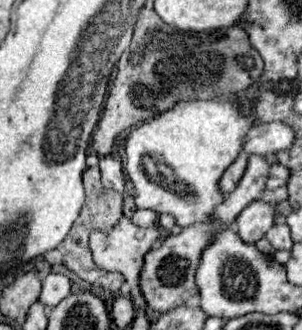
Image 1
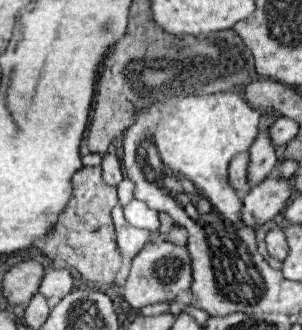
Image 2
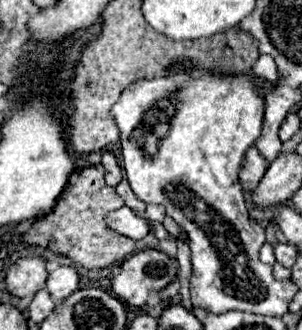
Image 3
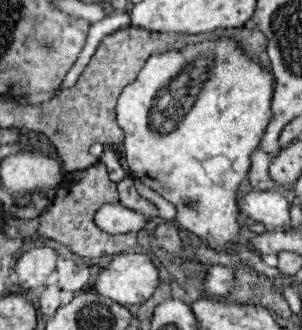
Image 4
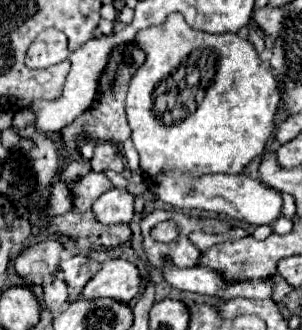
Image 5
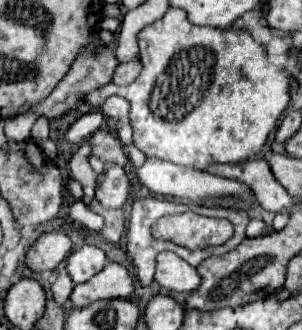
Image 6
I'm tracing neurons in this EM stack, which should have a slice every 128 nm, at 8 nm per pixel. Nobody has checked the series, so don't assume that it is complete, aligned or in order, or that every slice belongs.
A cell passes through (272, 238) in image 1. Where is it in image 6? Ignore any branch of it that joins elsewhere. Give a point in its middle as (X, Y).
(301, 274)

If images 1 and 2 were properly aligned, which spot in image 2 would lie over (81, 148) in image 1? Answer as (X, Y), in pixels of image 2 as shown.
(80, 149)

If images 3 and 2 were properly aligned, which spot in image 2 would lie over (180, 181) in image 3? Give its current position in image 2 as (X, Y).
(180, 180)

